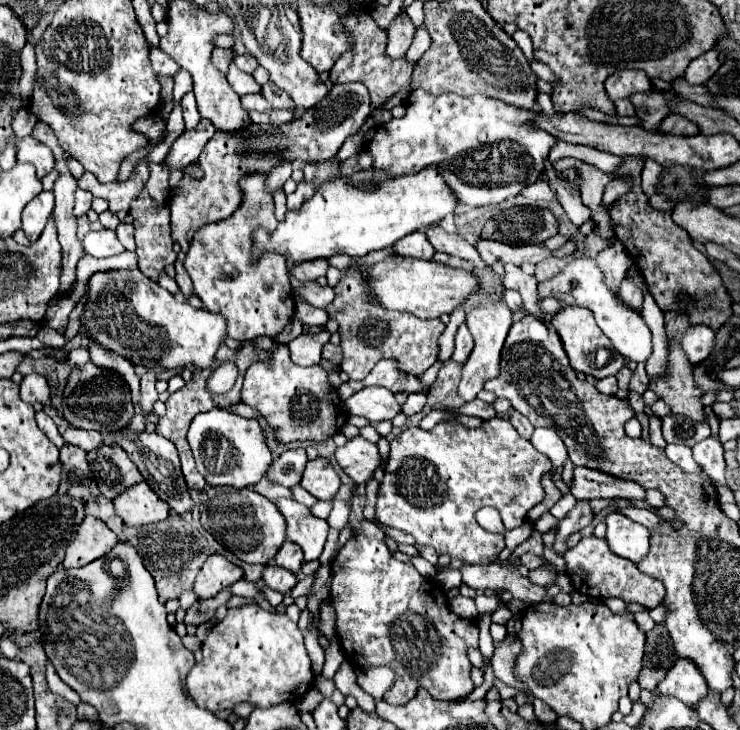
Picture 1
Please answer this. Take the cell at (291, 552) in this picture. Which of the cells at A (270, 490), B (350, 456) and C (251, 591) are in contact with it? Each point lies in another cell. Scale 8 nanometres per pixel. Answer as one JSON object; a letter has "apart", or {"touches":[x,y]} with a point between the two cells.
{"A":"apart","B":"apart","C":"apart"}

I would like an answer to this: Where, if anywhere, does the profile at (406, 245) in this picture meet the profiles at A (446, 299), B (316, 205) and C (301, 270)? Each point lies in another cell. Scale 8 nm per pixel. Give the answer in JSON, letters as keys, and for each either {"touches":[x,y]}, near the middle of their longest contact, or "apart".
{"A":{"touches":[412,257]},"B":{"touches":[406,235]},"C":"apart"}

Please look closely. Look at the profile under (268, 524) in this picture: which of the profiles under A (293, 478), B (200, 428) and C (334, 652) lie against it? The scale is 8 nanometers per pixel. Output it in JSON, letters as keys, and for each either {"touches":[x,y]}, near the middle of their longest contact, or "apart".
{"A":"apart","B":{"touches":[231,486]},"C":"apart"}

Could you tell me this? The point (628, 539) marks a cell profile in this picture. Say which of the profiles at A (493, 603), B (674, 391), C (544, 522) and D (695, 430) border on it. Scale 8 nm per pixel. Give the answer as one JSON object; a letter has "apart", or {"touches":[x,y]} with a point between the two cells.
{"A":"apart","B":"apart","C":"apart","D":"apart"}

